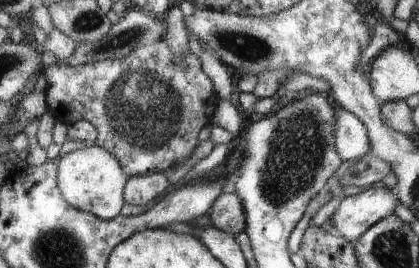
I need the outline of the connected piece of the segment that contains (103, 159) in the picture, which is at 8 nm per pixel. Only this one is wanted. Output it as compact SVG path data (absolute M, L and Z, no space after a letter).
M88 144L88 148L74 150L58 157L57 163L57 185L69 205L102 220L110 220L120 215L125 202L123 190L129 178L115 156L98 145Z

